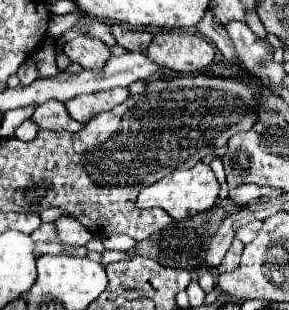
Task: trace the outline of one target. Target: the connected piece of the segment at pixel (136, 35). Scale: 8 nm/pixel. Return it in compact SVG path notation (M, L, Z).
M119 24L111 26L111 34L115 36L117 44L123 46L125 50L141 50L141 52L147 50L147 46L151 44L151 38L153 38L153 34L149 34L149 32L135 32L135 30L129 30Z

